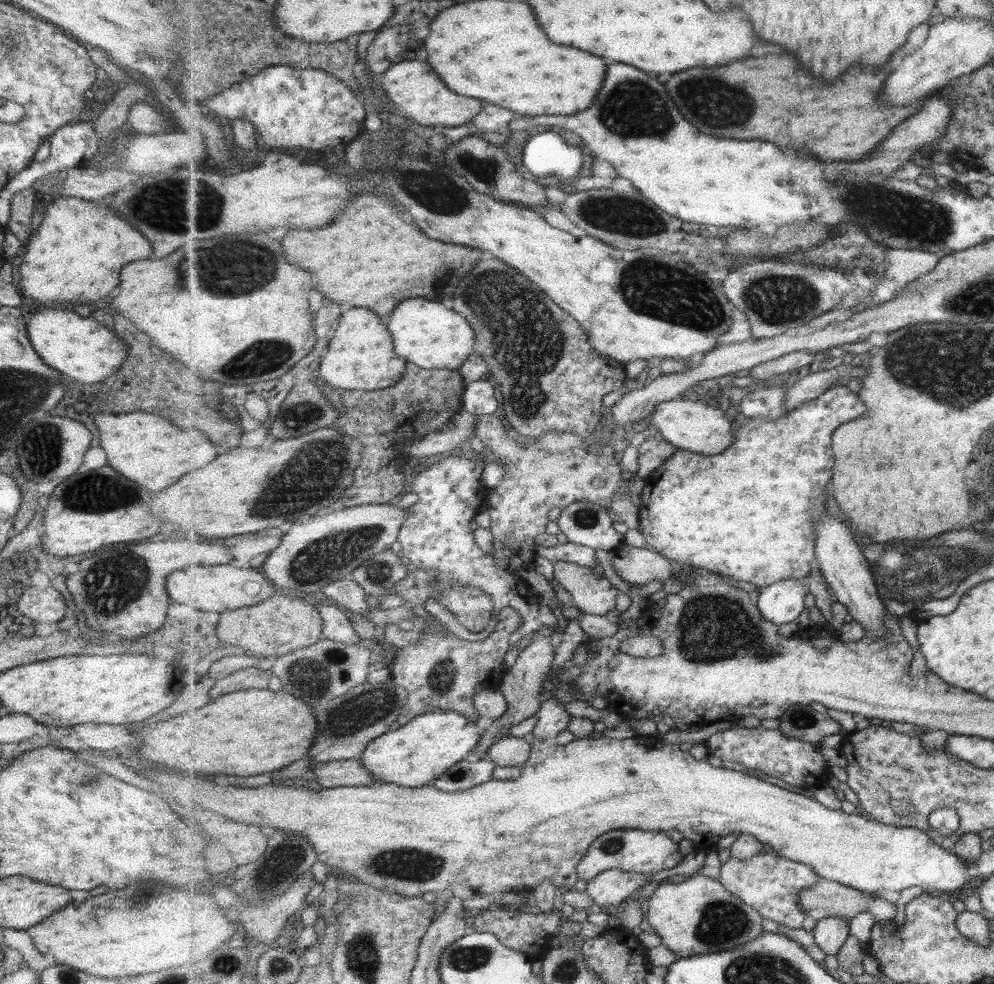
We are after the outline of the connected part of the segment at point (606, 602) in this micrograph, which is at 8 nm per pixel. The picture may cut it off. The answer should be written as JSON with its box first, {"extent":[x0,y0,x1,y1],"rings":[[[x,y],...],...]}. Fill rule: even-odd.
{"extent":[553,559,619,616],"rings":[[[563,559],[553,567],[555,581],[570,593],[573,605],[582,612],[606,616],[615,608],[619,590],[604,575],[593,574],[593,567]]]}

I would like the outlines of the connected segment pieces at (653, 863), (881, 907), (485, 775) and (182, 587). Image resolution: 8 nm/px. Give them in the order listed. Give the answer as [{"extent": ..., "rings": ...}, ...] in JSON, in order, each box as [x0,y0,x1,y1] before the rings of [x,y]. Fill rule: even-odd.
[{"extent":[577,829,685,883],"rings":[[[639,829],[612,830],[609,834],[597,839],[597,844],[591,844],[589,851],[583,855],[583,861],[577,867],[578,878],[582,883],[595,879],[597,875],[612,869],[618,869],[629,874],[657,874],[669,868],[679,866],[685,860],[685,850],[681,850],[681,842],[673,842],[673,834],[665,831],[646,831]]]},{"extent":[799,877,899,925],"rings":[[[822,877],[817,886],[811,886],[800,892],[799,901],[801,901],[801,909],[815,921],[825,920],[825,918],[843,918],[847,922],[853,922],[853,918],[861,912],[871,912],[875,918],[875,925],[887,924],[887,922],[894,924],[899,912],[899,908],[893,902],[881,896],[865,894],[855,888]]]},{"extent":[433,758,497,792],"rings":[[[468,758],[448,768],[433,785],[445,792],[467,790],[493,779],[496,766],[497,764],[489,759]]]},{"extent":[165,566,278,612],"rings":[[[203,566],[203,568],[183,568],[167,576],[165,588],[169,600],[179,602],[189,608],[201,608],[207,612],[227,612],[235,608],[253,606],[269,600],[278,588],[256,568],[235,568],[235,566]]]}]

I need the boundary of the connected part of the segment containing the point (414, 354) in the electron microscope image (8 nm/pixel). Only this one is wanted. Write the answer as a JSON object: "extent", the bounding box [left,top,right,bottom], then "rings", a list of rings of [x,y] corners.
{"extent":[386,298,475,370],"rings":[[[428,298],[405,300],[393,310],[386,325],[391,331],[396,353],[423,369],[460,370],[475,351],[475,330],[471,324],[442,302],[431,302]]]}

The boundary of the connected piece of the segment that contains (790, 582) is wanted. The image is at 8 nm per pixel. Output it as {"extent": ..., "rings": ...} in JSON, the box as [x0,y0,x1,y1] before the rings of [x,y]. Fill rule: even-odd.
{"extent":[758,578,807,624],"rings":[[[788,578],[764,587],[758,598],[758,609],[769,622],[789,624],[795,622],[805,610],[807,583],[801,578]]]}

